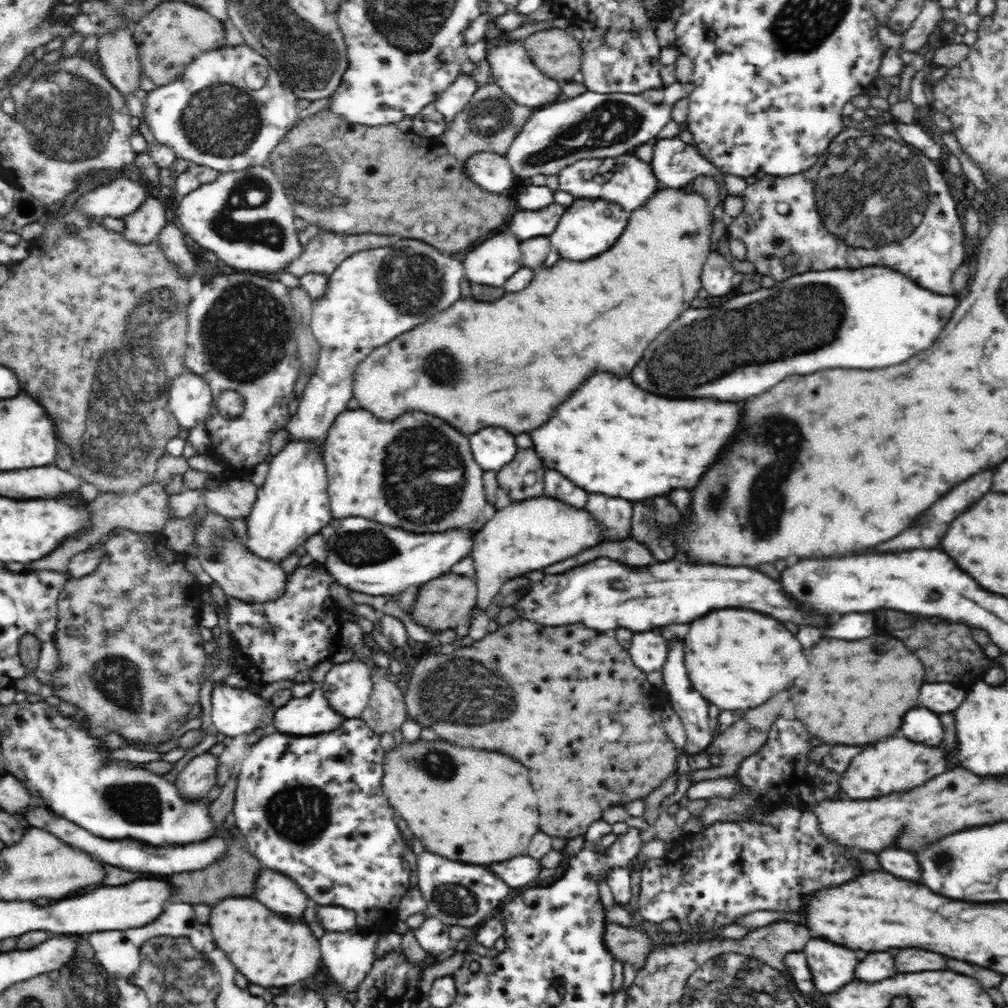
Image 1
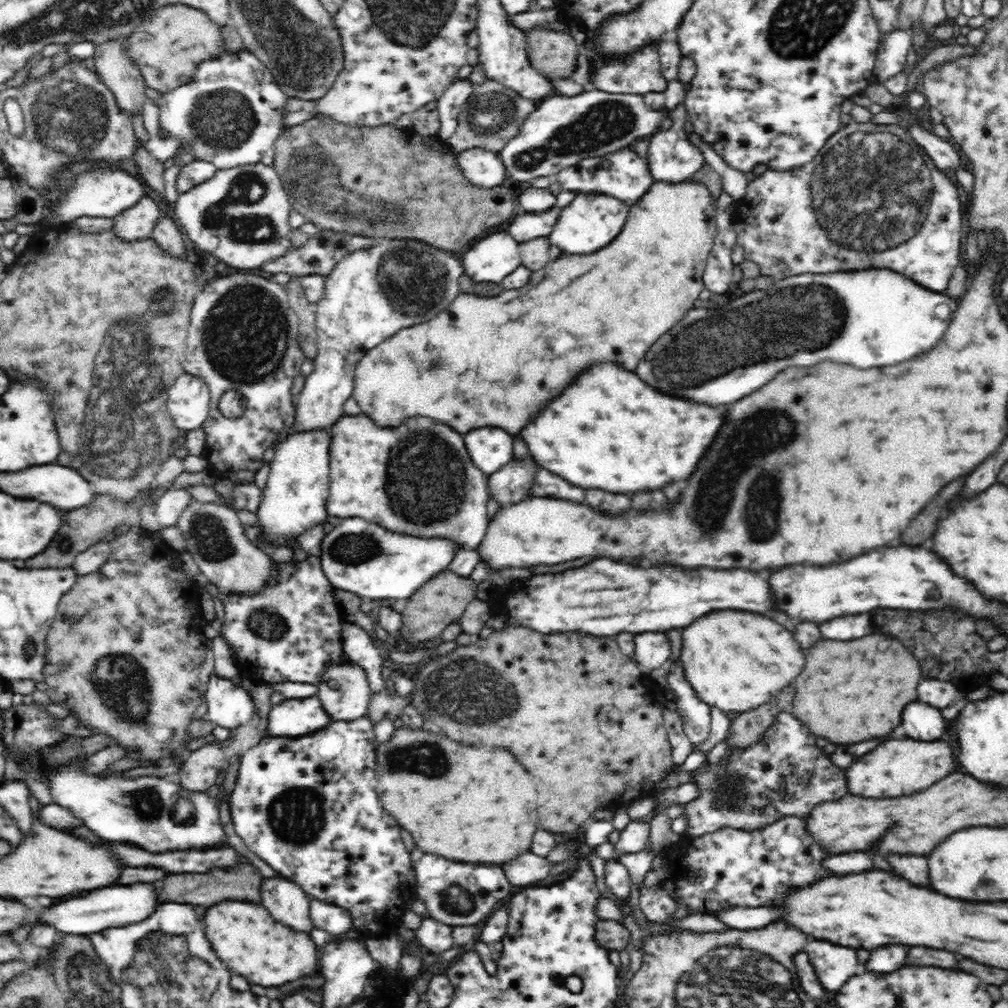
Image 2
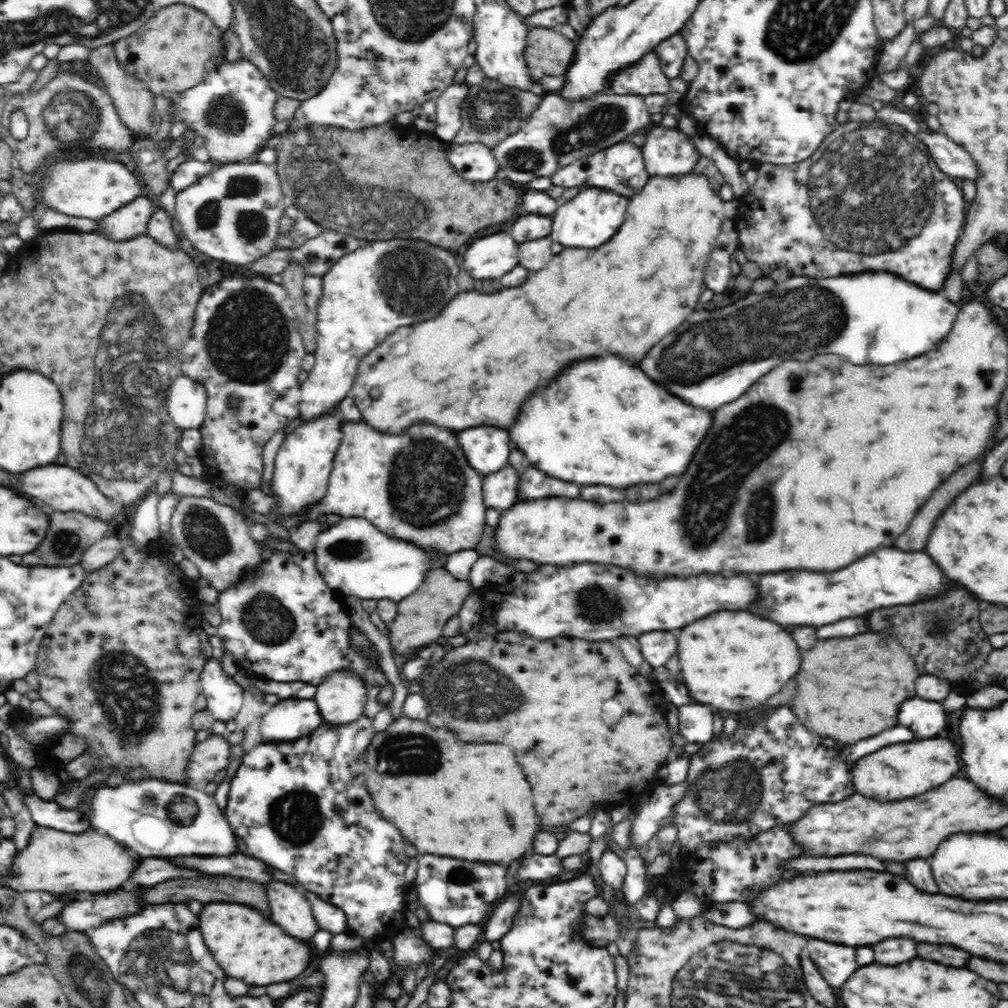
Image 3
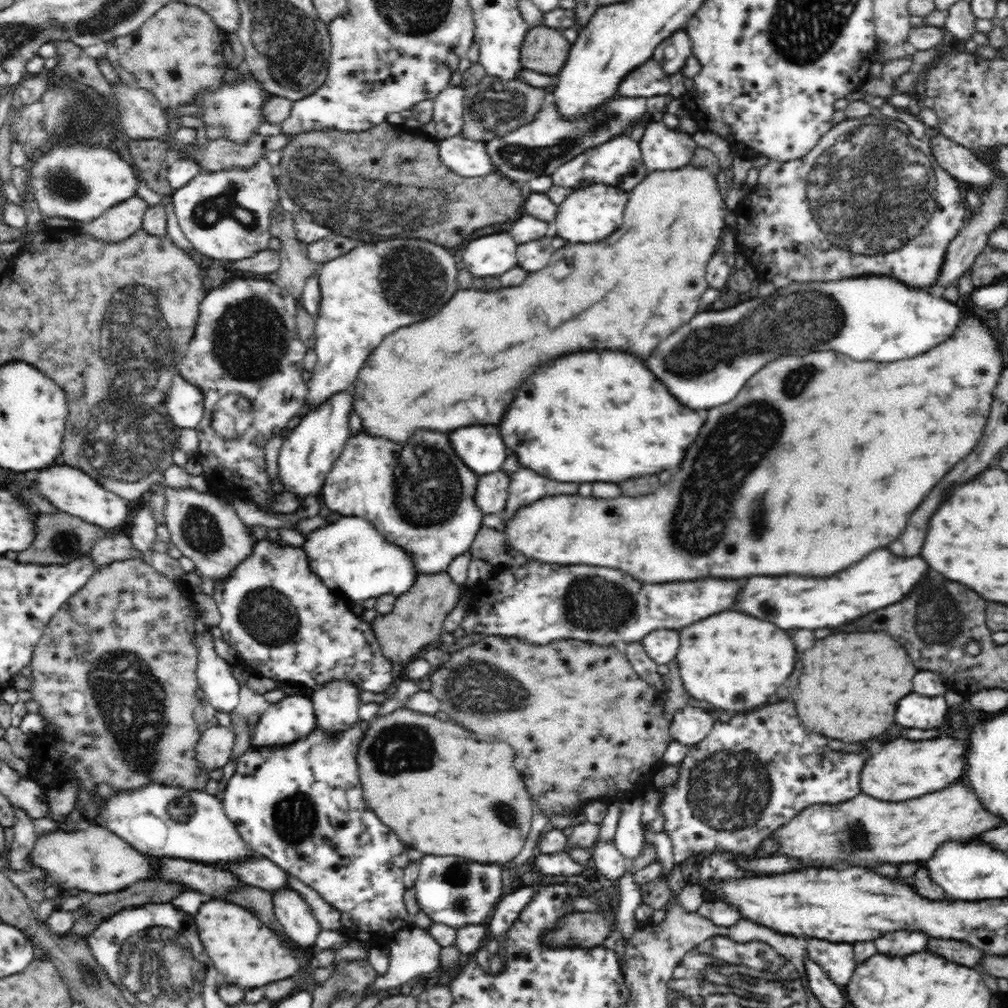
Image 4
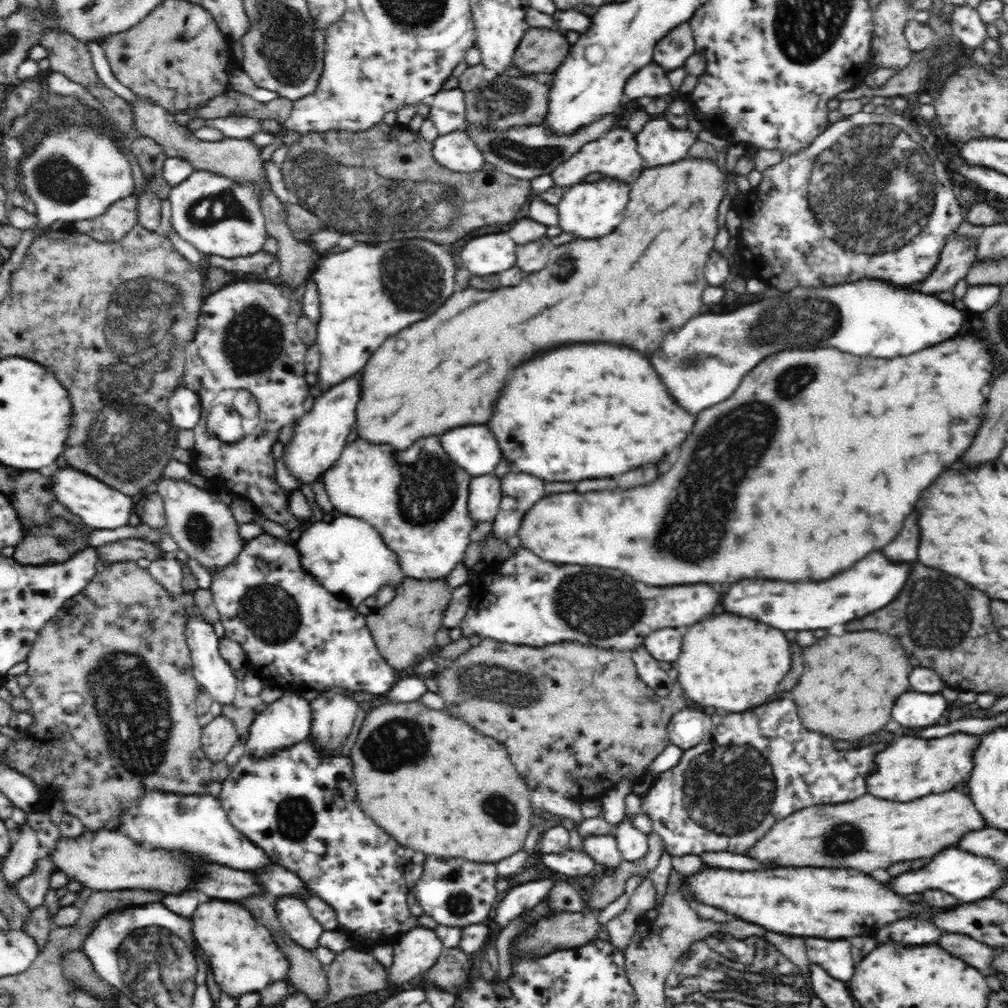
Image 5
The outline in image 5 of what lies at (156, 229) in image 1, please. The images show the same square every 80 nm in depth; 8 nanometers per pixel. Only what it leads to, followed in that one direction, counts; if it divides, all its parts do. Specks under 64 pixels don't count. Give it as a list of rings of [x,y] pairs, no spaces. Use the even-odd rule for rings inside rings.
[[[122,198],[110,205],[104,214],[92,220],[77,221],[75,228],[79,233],[91,236],[103,243],[116,243],[128,234],[139,222],[138,198]]]

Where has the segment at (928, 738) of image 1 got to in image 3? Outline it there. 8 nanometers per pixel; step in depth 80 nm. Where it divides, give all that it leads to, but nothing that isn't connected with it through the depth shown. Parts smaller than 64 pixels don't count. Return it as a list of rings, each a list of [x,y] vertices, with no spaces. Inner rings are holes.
[[[910,698],[900,706],[898,722],[920,738],[934,738],[946,728],[946,710],[938,702]]]

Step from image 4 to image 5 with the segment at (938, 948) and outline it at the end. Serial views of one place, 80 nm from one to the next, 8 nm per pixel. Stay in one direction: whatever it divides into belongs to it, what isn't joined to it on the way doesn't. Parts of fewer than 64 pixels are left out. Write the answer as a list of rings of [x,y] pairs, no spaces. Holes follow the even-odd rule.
[[[944,934],[944,936],[938,938],[938,942],[936,942],[936,945],[942,946],[950,954],[962,959],[968,965],[976,966],[984,976],[990,974],[996,976],[997,972],[994,972],[994,969],[992,969],[992,958],[1000,950],[988,947],[988,945],[984,945],[982,942],[970,940],[964,934]]]

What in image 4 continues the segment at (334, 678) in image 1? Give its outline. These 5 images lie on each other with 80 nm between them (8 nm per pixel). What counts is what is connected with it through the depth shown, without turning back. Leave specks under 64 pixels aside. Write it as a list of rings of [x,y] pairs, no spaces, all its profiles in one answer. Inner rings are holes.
[[[330,681],[310,696],[316,715],[317,728],[329,736],[338,735],[359,719],[362,690],[352,681]]]

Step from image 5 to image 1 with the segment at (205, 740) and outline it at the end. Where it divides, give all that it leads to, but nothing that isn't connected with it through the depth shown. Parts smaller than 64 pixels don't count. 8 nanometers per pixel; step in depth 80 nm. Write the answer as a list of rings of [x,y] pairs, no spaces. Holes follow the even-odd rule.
[[[207,752],[190,760],[177,773],[174,780],[180,797],[188,799],[206,798],[206,794],[210,792],[212,786],[216,785],[218,764],[218,758]]]

